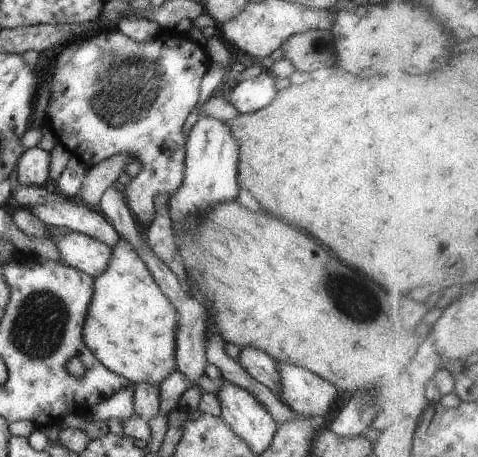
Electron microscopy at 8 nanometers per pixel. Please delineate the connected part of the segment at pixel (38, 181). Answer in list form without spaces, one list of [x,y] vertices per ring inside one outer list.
[[[39,147],[25,149],[17,162],[18,180],[20,184],[37,187],[45,186],[50,182],[48,177],[50,153]]]

